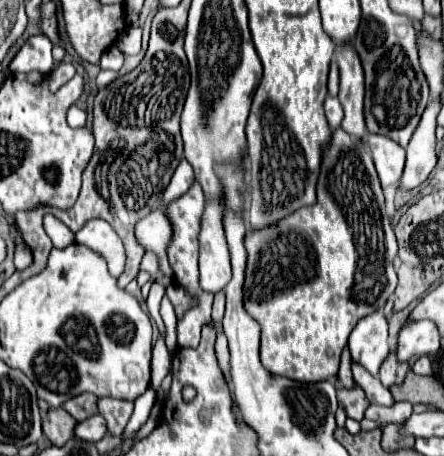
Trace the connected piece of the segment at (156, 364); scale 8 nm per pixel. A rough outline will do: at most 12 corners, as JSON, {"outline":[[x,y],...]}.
{"outline":[[158,336],[152,350],[152,390],[158,390],[170,370],[170,354]]}

